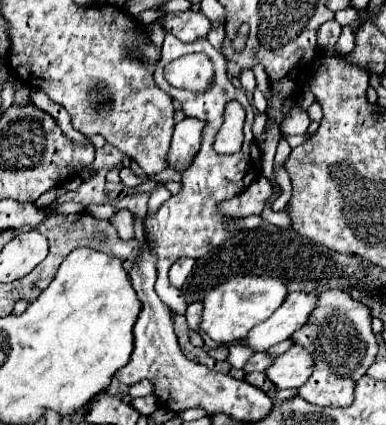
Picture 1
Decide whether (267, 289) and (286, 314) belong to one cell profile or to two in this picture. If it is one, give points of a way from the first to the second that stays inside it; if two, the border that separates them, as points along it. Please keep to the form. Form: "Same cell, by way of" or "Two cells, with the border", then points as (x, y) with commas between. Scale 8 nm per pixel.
Two cells, with the border (244, 340), (256, 326), (267, 321), (283, 304), (288, 292)

